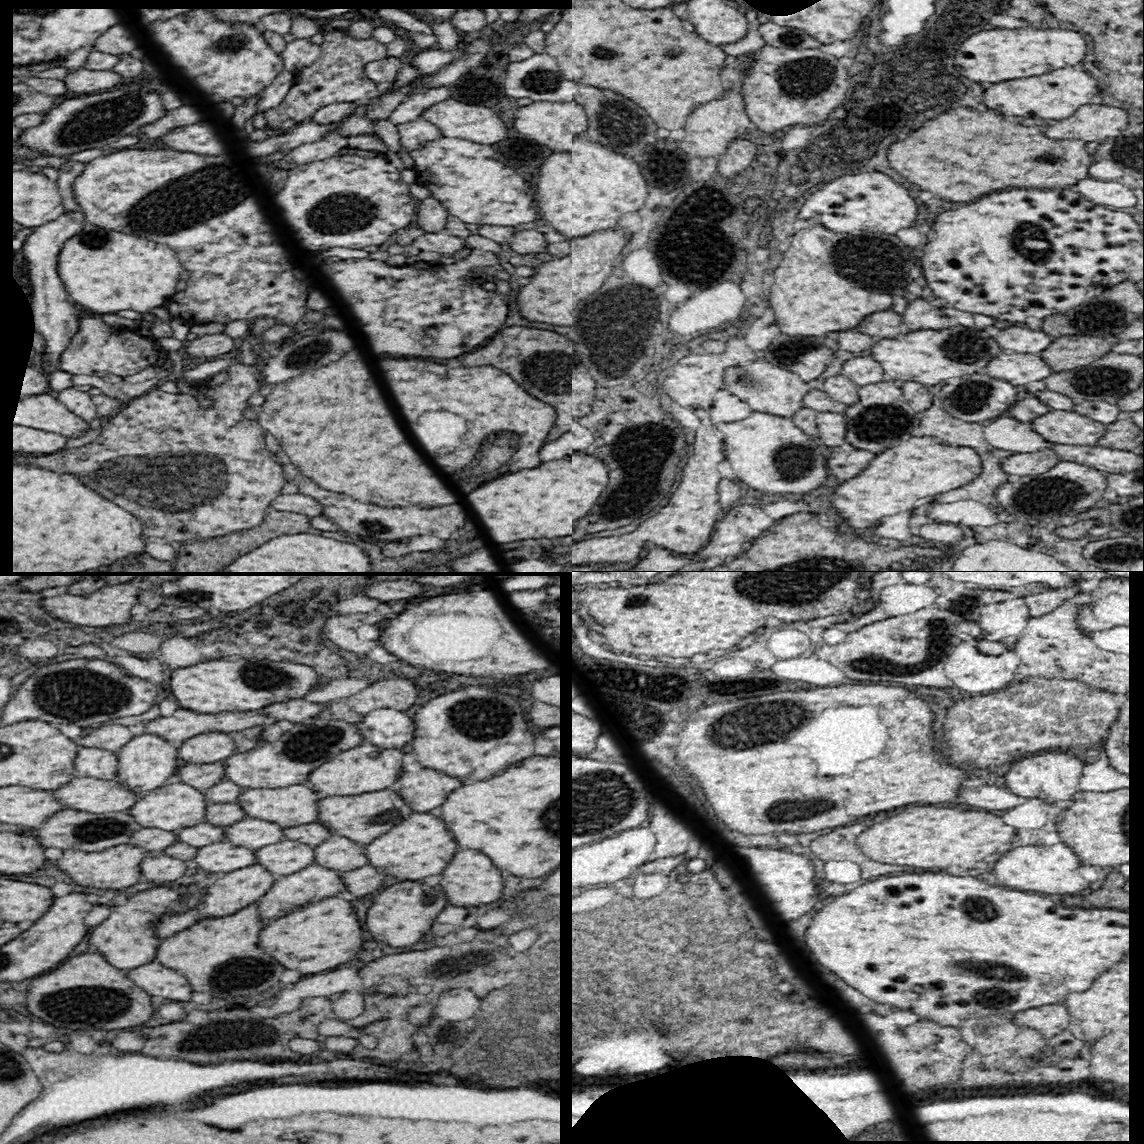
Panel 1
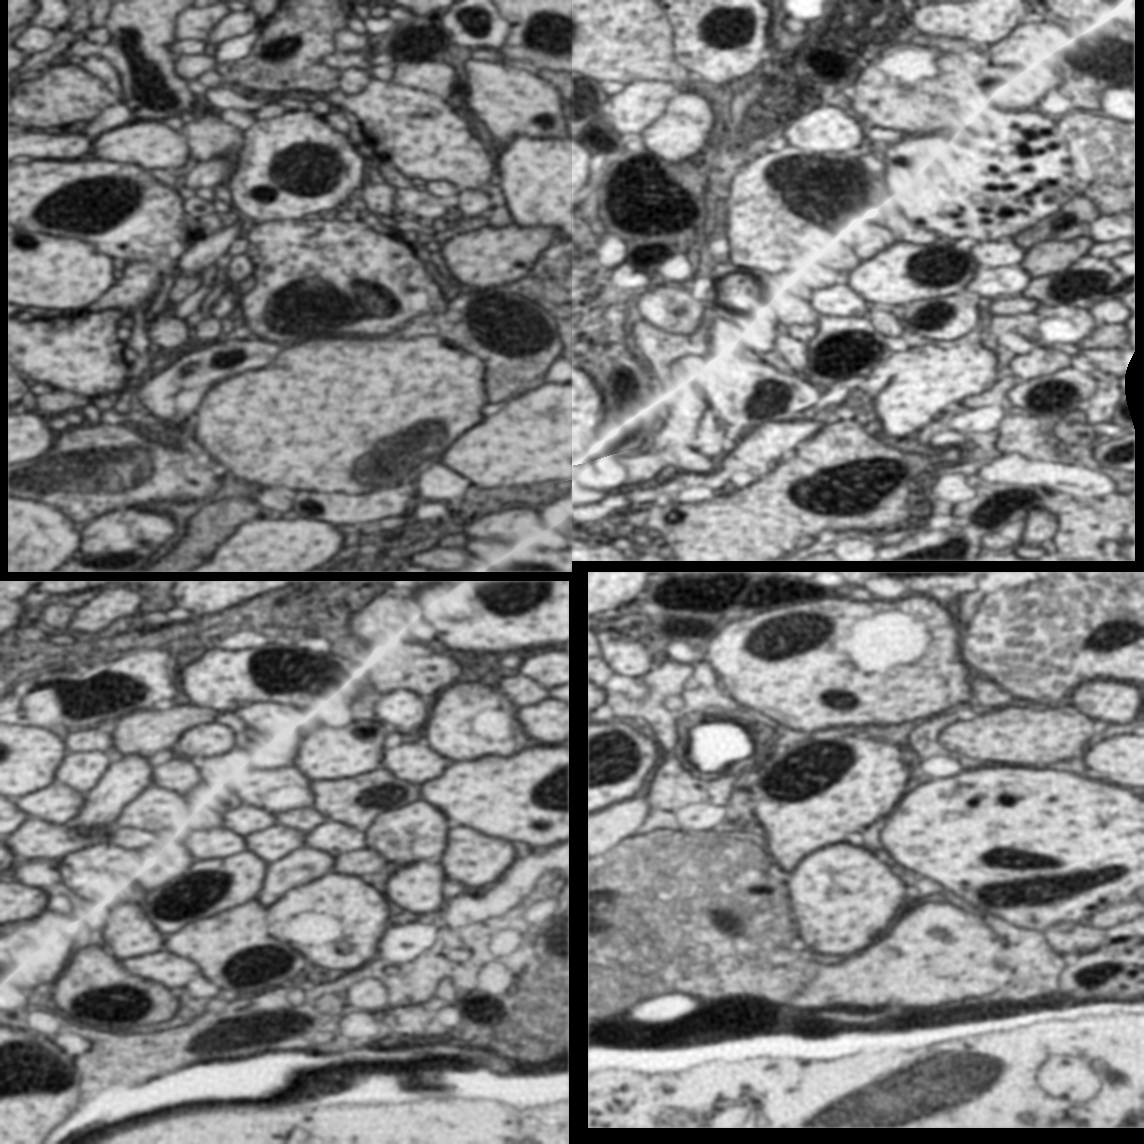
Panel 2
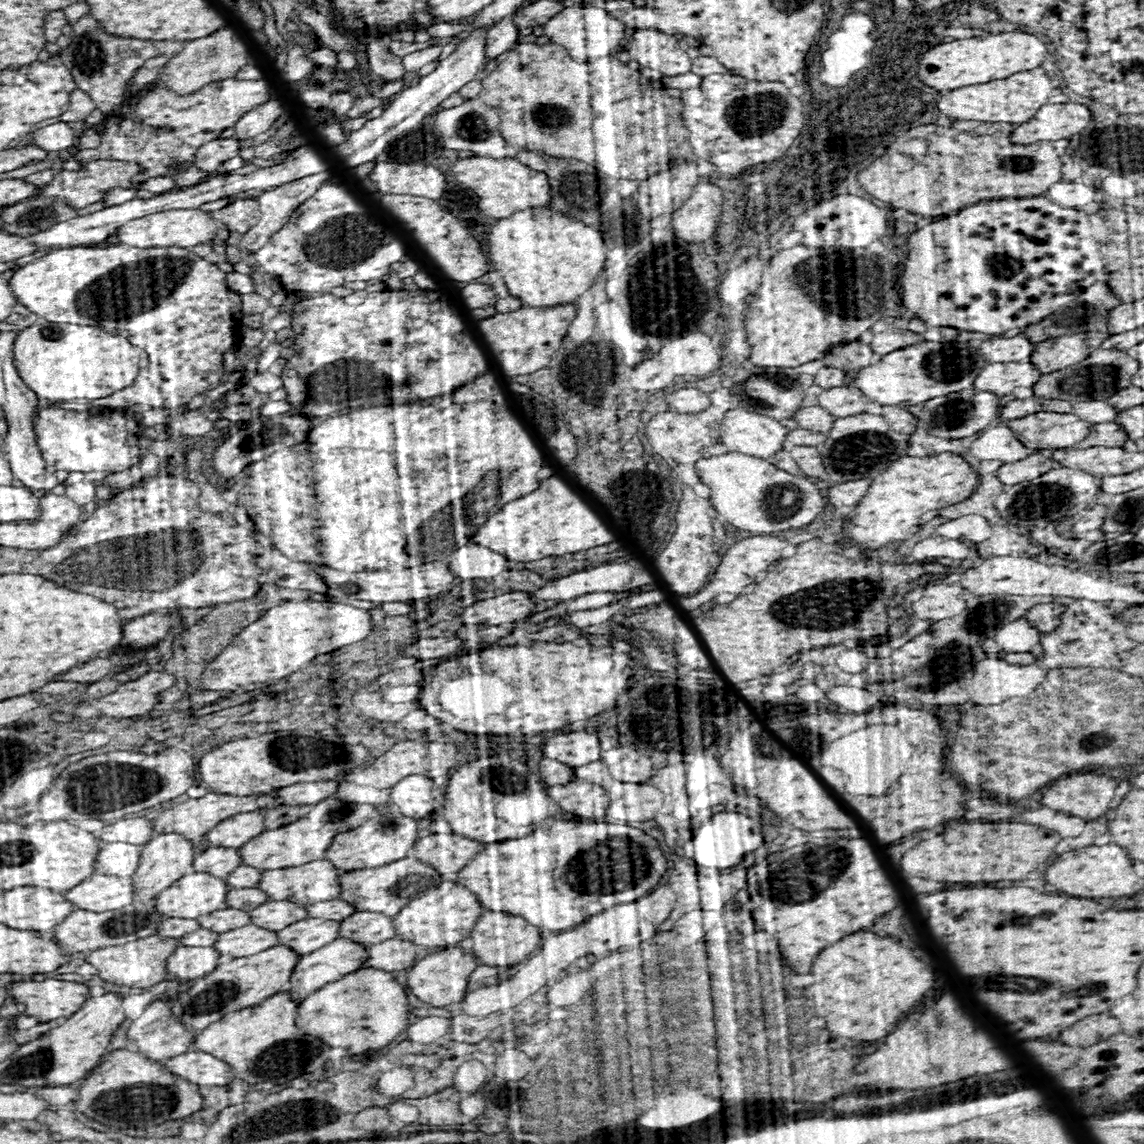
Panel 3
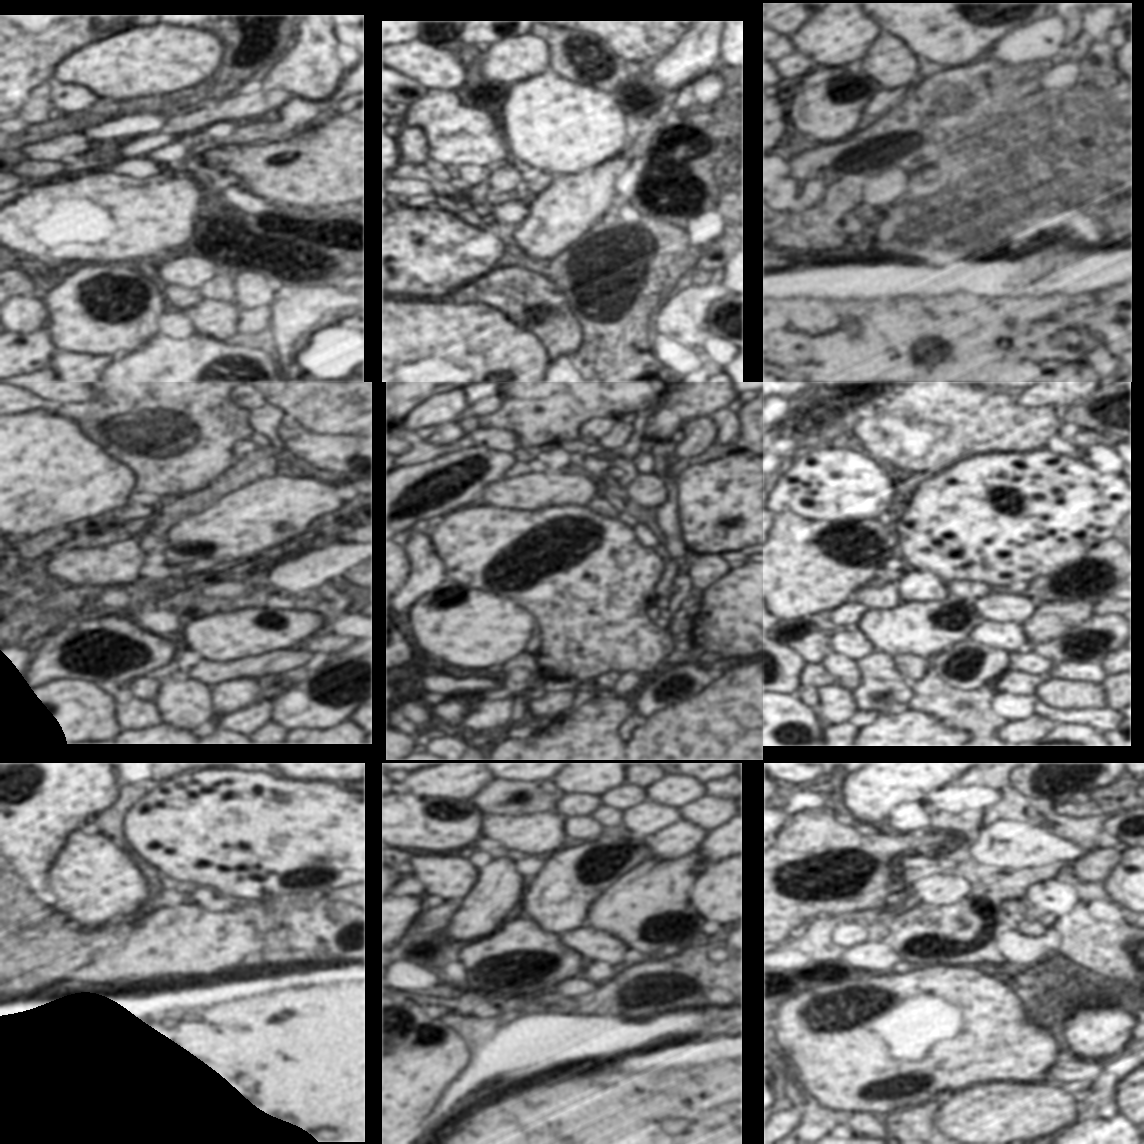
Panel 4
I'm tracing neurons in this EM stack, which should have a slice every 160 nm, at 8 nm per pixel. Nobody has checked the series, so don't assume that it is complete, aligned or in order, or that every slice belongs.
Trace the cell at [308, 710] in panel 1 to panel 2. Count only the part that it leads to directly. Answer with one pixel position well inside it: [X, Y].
[271, 717]

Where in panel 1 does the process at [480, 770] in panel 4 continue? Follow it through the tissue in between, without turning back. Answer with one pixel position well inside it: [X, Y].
[17, 806]

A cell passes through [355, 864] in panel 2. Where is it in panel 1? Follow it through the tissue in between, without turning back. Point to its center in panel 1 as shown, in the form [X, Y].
[361, 882]

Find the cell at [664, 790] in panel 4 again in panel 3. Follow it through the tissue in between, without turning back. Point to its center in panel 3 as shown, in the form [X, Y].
[278, 915]

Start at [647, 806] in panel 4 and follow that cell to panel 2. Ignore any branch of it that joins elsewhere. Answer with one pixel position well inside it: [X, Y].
[220, 843]

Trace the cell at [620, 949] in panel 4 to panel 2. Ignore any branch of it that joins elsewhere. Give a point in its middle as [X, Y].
[174, 971]

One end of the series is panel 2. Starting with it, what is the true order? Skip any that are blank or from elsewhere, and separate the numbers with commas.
2, 3, 1, 4

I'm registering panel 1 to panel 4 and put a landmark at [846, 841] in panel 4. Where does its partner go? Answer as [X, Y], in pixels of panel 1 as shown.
[819, 546]

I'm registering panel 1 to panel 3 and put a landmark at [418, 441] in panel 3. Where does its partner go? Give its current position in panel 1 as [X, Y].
[415, 409]

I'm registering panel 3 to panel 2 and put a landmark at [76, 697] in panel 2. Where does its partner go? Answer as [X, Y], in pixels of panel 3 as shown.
[96, 795]

